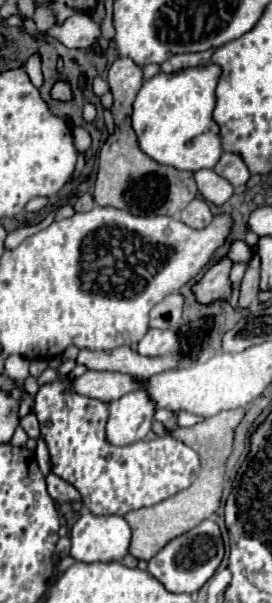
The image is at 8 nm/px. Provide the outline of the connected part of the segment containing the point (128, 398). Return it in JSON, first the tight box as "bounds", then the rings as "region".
{"bounds":[107,388,157,446],"region":[[[137,388],[123,394],[119,400],[113,400],[107,422],[107,440],[111,444],[125,446],[145,438],[151,430],[155,408],[157,404],[145,388]]]}

